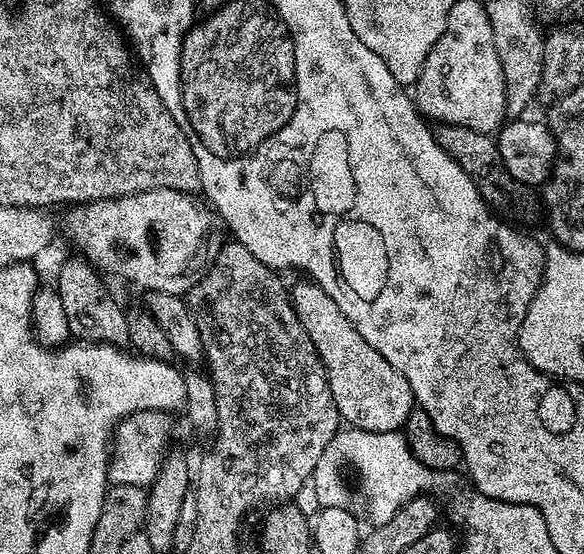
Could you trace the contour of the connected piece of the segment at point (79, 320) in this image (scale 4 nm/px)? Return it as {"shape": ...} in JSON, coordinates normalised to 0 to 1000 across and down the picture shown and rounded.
{"shape":[[[130,462],[106,475],[104,487],[98,493],[98,509],[94,509],[101,540],[108,540],[108,554],[115,561],[120,610],[139,619],[219,625],[216,552],[207,552],[187,531],[187,522],[180,516],[182,502],[173,493],[154,478],[144,462]]]}

